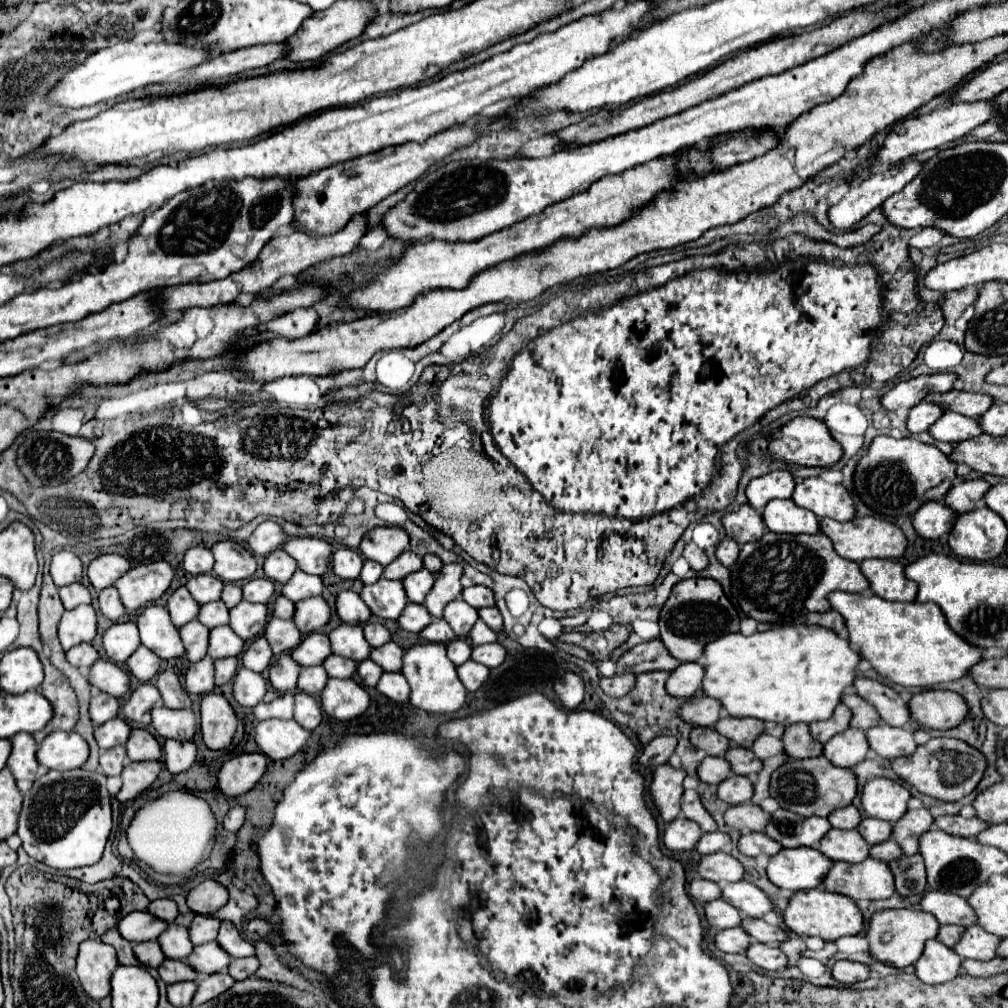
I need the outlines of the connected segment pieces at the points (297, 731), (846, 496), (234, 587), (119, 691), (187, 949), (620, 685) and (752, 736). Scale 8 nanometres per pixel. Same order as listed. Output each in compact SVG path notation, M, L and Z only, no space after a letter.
M264 720L256 726L256 744L272 760L294 756L312 738L312 732L300 728L296 720Z
M806 478L796 484L792 500L814 512L818 518L834 518L838 522L848 522L856 514L854 500L842 484L830 484L822 478Z
M226 584L222 590L222 600L228 608L234 608L236 604L242 602L242 588L238 584Z
M96 660L90 672L90 682L102 692L108 692L116 698L122 698L130 692L130 674L110 660Z
M172 924L164 934L160 934L158 942L160 942L166 958L186 960L190 956L190 952L194 950L194 944L190 942L190 936L188 936L188 928L178 926L178 924Z
M618 674L618 676L612 676L612 678L602 678L600 688L612 698L620 698L620 696L626 696L632 690L634 682L636 682L636 676Z
M720 718L718 724L714 726L722 736L726 736L730 742L742 746L742 748L750 748L752 742L764 732L764 722L760 720L752 720L752 718Z

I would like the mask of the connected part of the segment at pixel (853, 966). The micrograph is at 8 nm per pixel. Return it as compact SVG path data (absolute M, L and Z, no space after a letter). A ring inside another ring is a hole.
M838 960L832 968L832 976L838 982L850 986L860 980L866 980L870 976L870 966L862 962L854 962L854 960Z

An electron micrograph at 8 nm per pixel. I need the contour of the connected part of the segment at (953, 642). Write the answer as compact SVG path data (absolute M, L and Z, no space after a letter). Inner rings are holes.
M832 592L828 596L832 608L840 612L846 620L850 642L856 644L860 654L886 678L890 678L896 684L902 686L916 686L916 688L930 688L940 682L952 682L964 678L974 664L982 660L982 650L974 644L968 644L966 640L960 640L952 628L948 628L948 622L944 620L944 614L940 612L938 604L932 602L884 602L878 596L870 594L848 594L848 592Z

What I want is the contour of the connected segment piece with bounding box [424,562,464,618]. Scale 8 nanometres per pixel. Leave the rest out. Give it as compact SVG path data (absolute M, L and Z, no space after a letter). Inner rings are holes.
M452 562L452 564L446 564L442 566L438 578L436 578L436 584L434 588L430 590L430 594L426 596L424 600L424 606L428 608L428 612L434 616L434 618L442 618L442 610L444 606L454 600L454 598L460 598L460 592L462 592L462 564L458 562Z

